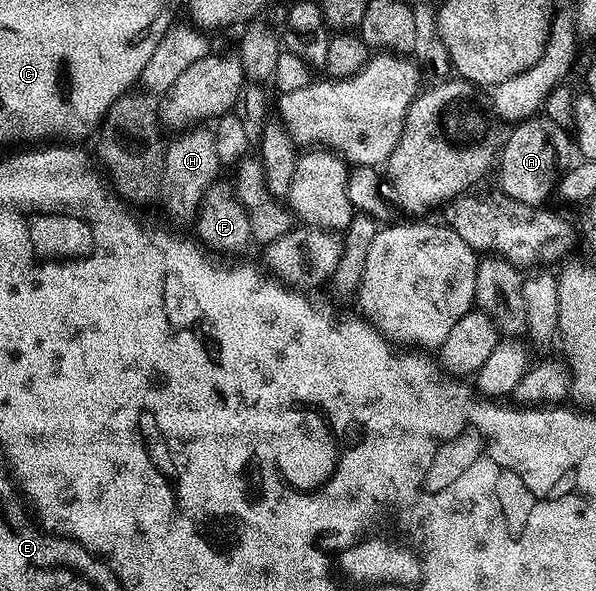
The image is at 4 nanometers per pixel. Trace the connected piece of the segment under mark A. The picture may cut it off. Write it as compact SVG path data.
M543 114L520 121L512 127L511 132L504 148L502 145L499 156L501 184L504 190L502 193L510 200L536 206L542 205L546 201L544 199L549 194L552 195L561 174L561 168L568 167L572 163L571 154L573 156L575 152L572 137L565 128L557 125L552 119Z

